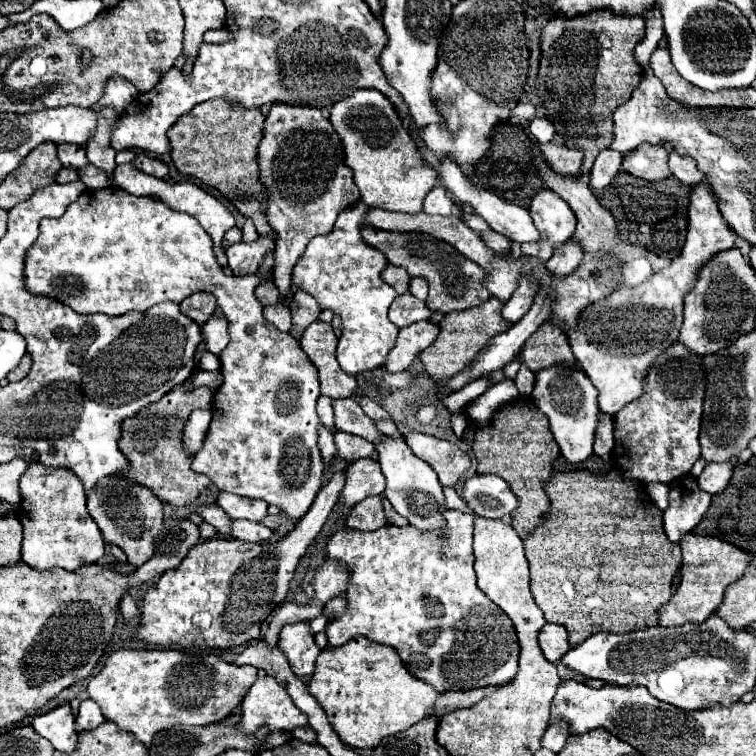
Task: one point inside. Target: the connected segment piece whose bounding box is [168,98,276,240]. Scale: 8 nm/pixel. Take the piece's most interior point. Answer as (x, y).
(217, 142)

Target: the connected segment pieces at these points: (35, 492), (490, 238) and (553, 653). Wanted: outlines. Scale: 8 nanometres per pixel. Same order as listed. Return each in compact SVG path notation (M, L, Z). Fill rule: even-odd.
M32 462L20 480L20 490L24 502L16 514L24 526L22 560L28 566L36 570L58 566L72 572L104 556L106 546L100 528L86 510L86 494L74 472L66 472L66 468L42 468L38 462Z
M496 232L482 234L482 240L486 240L486 246L492 248L496 254L508 254L510 248L512 248L512 242L510 242L506 236L496 234Z
M546 624L538 636L540 648L550 662L558 662L568 650L568 630L562 624Z

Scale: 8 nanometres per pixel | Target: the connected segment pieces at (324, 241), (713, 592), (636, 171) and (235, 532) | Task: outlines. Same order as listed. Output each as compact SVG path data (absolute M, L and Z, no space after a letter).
M364 202L346 208L346 212L338 216L330 234L310 240L292 272L292 292L304 290L318 300L322 310L330 308L334 314L342 316L342 336L336 356L342 370L348 374L360 374L384 366L398 336L398 326L388 320L388 308L396 298L396 292L380 278L388 260L382 252L362 244L360 228L366 210L368 206Z
M686 534L680 542L682 546L682 568L680 568L680 586L672 594L670 602L660 608L662 626L680 626L684 622L702 622L706 620L724 598L726 586L736 582L744 568L754 560L752 552L744 552L734 544L728 544L716 536L698 536Z
M640 144L634 152L624 156L624 172L644 178L644 180L662 180L670 176L668 170L668 150L664 144Z
M234 520L232 522L232 536L244 542L252 542L252 544L264 544L270 542L274 530L266 528L260 522L250 522L250 520Z

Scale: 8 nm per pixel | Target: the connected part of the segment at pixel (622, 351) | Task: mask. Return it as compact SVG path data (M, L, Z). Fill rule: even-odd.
M702 180L690 192L688 236L682 254L674 258L668 268L656 272L646 284L640 284L638 288L618 286L608 298L588 304L580 312L576 328L568 330L566 336L580 368L600 392L598 402L604 414L614 416L622 406L642 396L650 364L662 350L678 340L684 294L694 286L698 270L716 252L732 248L736 236L738 234L728 226L718 210L714 190L706 180Z

